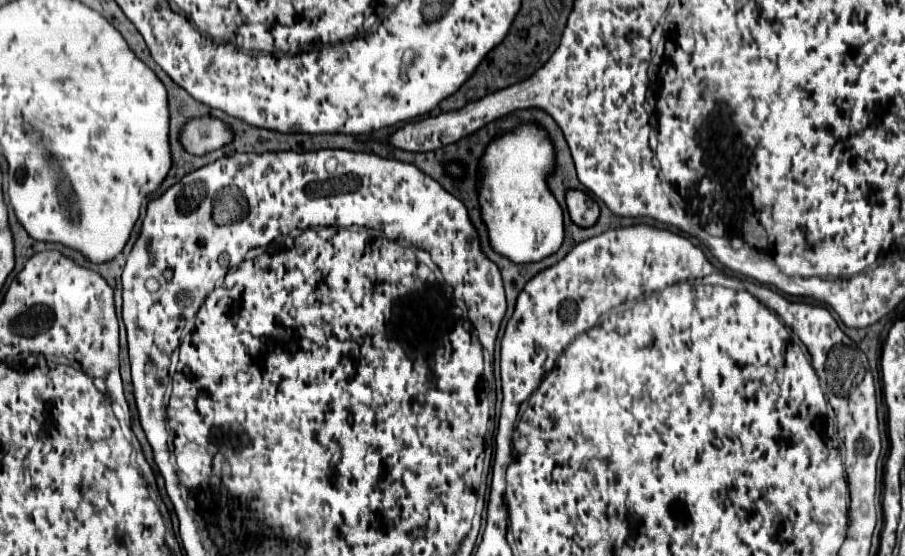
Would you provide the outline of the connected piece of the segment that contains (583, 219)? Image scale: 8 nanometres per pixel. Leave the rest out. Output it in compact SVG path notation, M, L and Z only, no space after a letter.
M567 191L567 209L575 225L591 227L599 219L599 203L583 191Z

